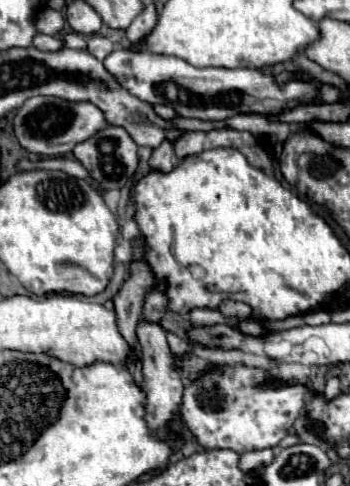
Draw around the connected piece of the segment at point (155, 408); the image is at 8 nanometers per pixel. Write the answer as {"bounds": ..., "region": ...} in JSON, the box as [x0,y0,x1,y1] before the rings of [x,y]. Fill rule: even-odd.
{"bounds":[137,319,183,435],"region":[[[141,319],[137,325],[137,339],[141,347],[141,365],[145,375],[143,389],[147,389],[147,423],[159,435],[167,435],[167,421],[171,421],[171,413],[175,413],[175,405],[181,405],[183,379],[173,365],[171,349],[165,339],[165,329],[159,323],[149,323]]]}

